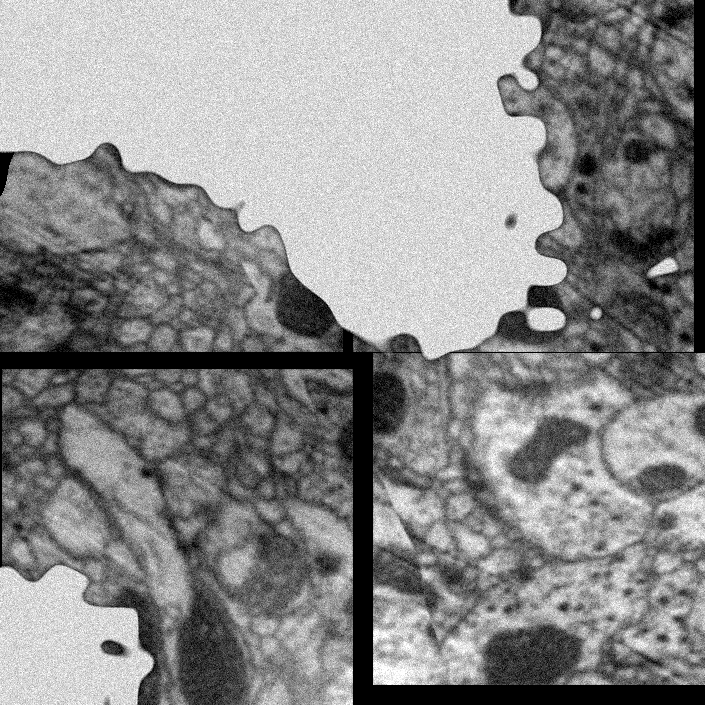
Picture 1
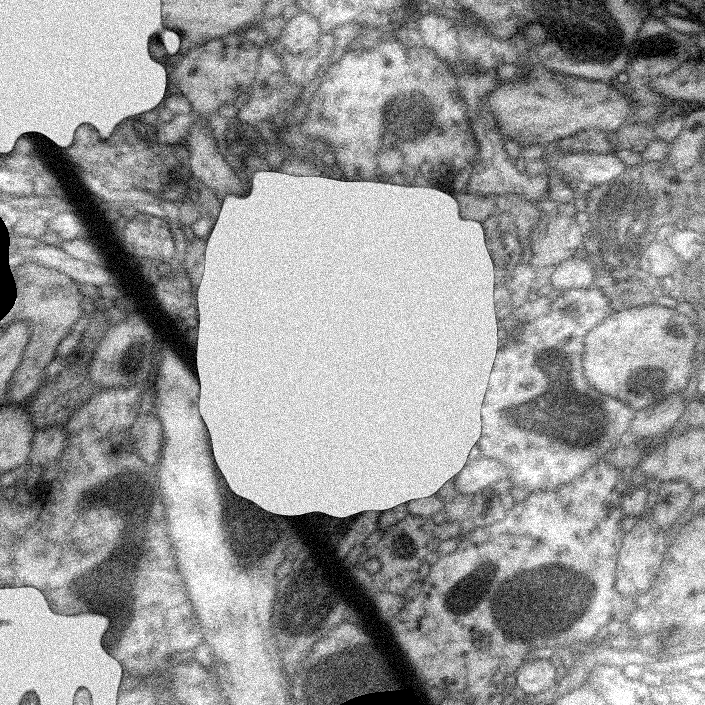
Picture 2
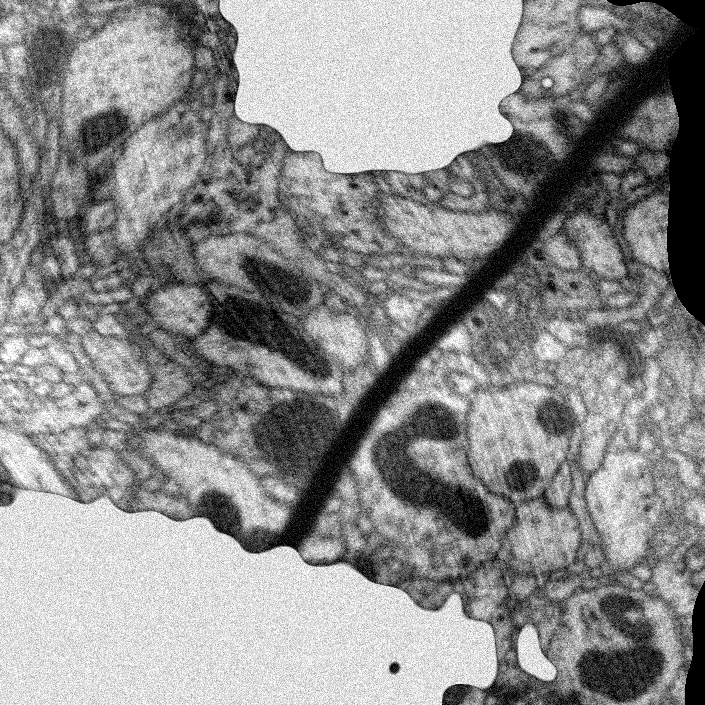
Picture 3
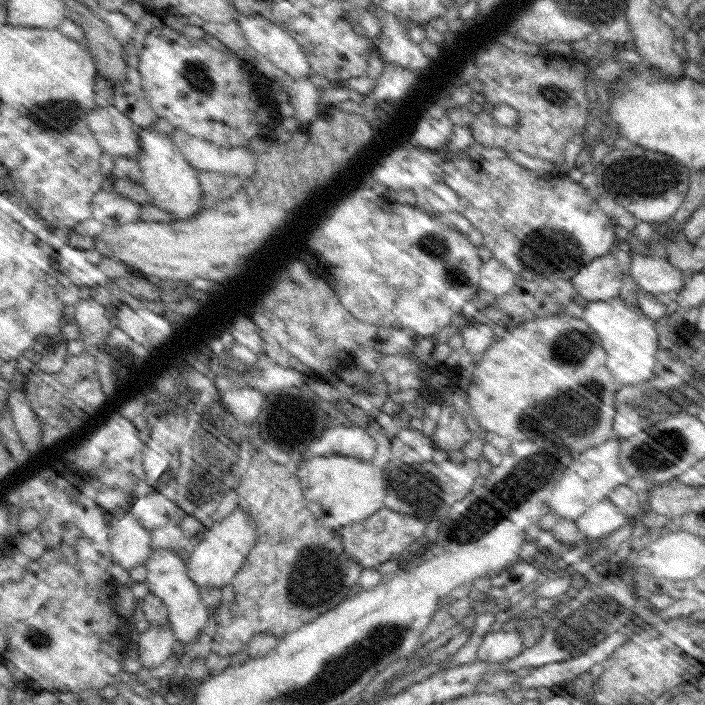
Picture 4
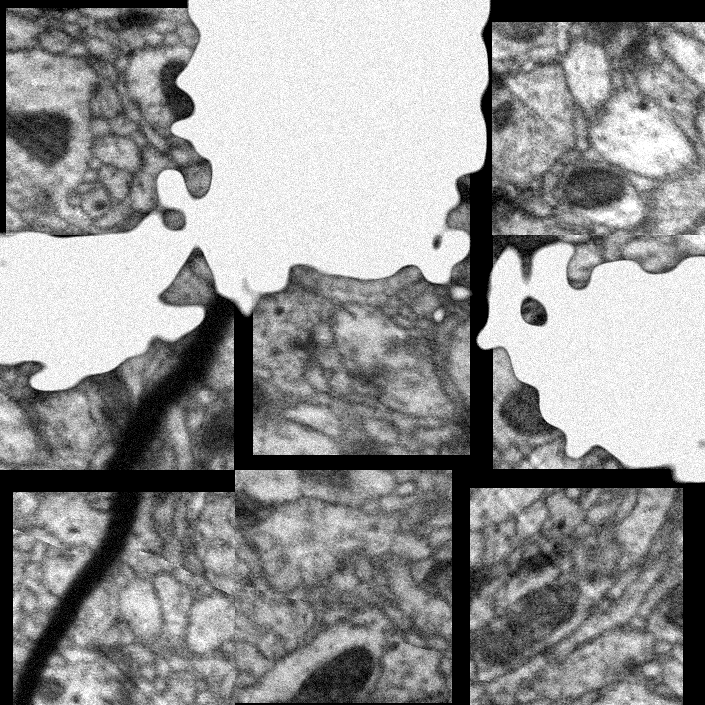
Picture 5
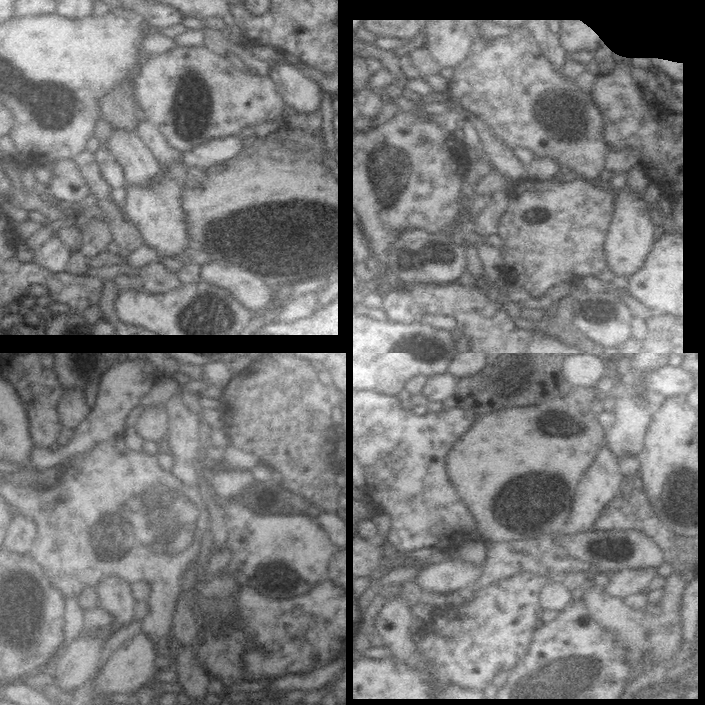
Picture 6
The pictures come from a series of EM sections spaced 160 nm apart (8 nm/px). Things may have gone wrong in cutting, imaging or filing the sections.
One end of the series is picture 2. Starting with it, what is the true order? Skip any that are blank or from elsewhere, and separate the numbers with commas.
2, 3, 1, 6, 5, 4

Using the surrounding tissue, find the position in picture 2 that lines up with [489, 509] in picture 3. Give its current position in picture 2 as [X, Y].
[601, 415]

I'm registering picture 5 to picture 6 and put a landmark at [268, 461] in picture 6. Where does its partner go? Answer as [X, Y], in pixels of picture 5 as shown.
[227, 390]

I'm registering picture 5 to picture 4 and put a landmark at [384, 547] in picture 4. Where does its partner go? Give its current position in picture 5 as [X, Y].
[312, 547]

